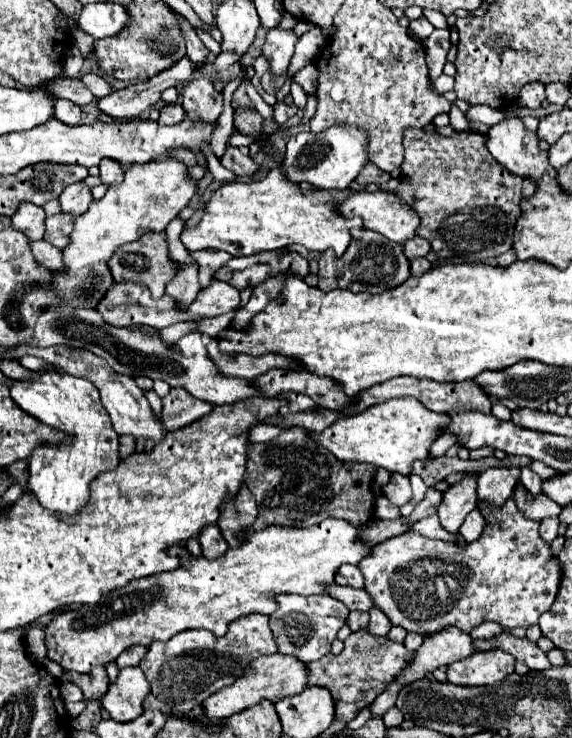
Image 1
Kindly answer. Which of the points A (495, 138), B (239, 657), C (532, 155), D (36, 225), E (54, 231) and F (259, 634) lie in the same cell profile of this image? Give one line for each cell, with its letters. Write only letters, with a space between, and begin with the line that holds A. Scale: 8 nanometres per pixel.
A C
B F
D
E

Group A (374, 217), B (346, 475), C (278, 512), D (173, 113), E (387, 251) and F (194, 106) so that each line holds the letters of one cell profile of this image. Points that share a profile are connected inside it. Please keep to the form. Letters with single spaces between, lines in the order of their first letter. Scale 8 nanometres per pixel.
A
B C
D
E
F

